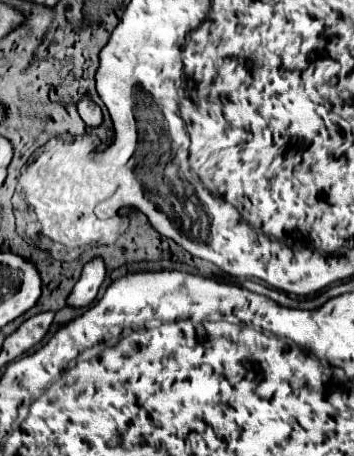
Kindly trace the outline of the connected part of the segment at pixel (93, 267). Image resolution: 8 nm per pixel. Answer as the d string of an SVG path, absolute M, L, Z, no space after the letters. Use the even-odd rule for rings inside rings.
M93 259L91 263L85 265L79 281L75 283L71 295L67 297L67 303L69 307L75 307L75 309L81 309L81 307L89 307L93 303L93 299L97 297L97 291L105 279L105 263L103 259Z

